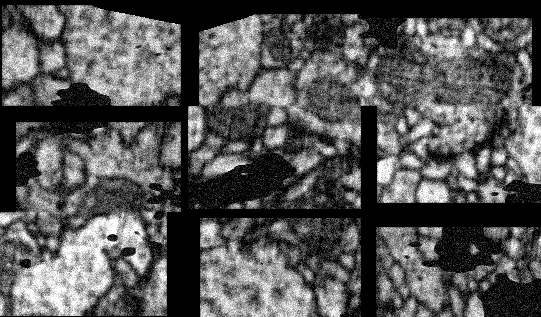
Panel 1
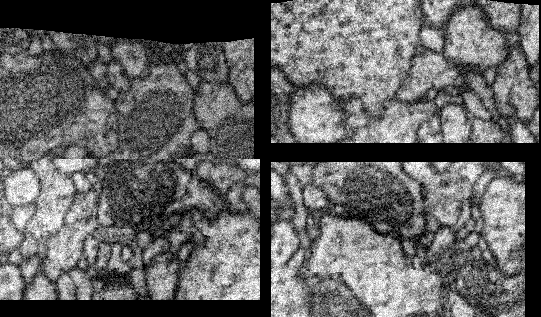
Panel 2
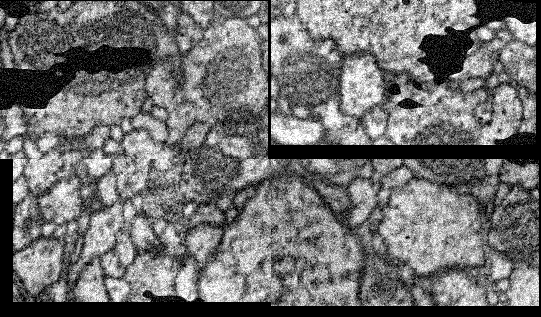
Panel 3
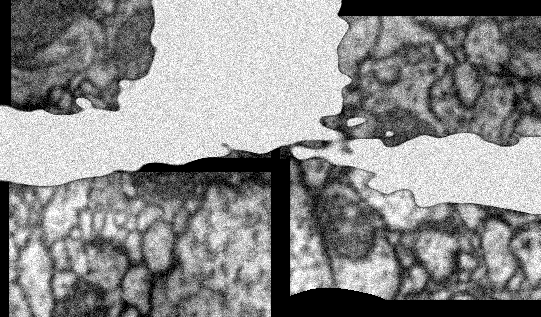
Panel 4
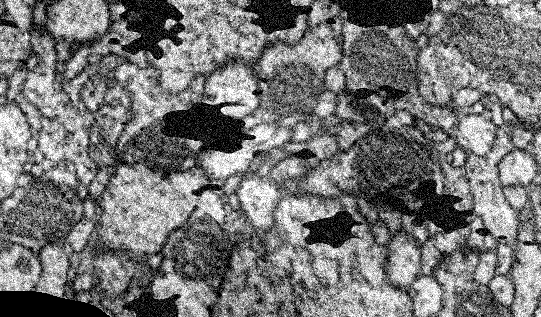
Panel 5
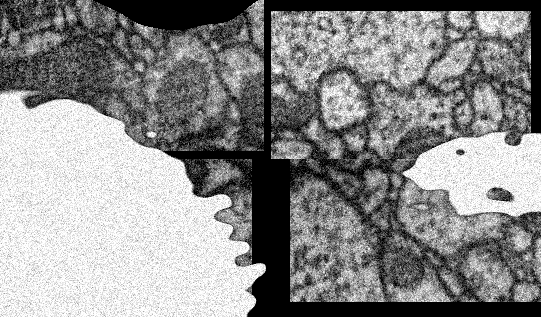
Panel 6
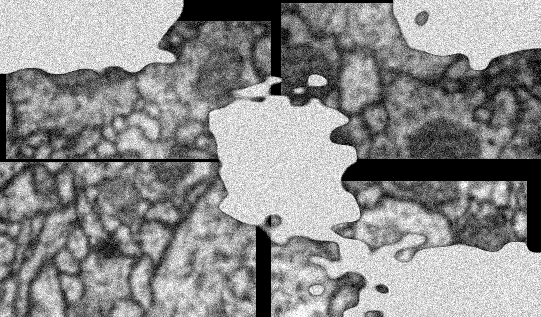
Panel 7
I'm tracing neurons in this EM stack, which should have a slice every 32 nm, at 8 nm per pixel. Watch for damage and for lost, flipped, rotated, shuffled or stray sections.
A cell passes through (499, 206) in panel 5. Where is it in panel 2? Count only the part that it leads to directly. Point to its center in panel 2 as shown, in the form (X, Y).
(63, 250)

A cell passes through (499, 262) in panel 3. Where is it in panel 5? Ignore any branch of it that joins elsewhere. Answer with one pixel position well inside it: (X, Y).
(78, 237)

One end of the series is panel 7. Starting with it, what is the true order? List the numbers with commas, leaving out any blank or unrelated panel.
7, 3, 6, 1, 2, 4, 5

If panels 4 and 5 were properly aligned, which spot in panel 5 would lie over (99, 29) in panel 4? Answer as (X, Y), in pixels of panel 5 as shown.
(423, 53)

